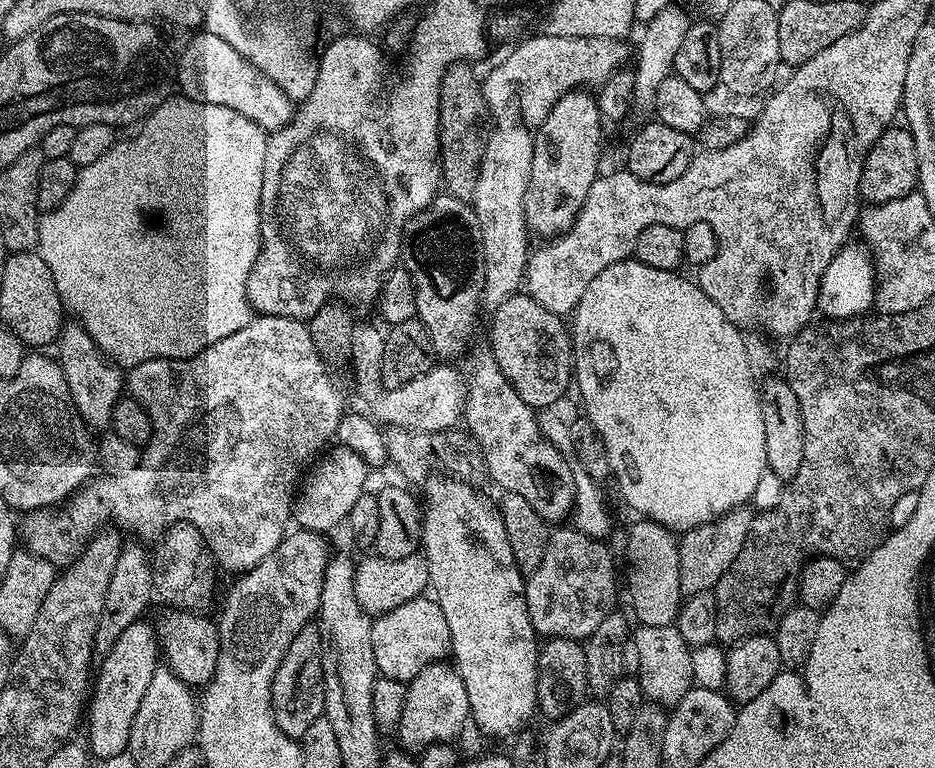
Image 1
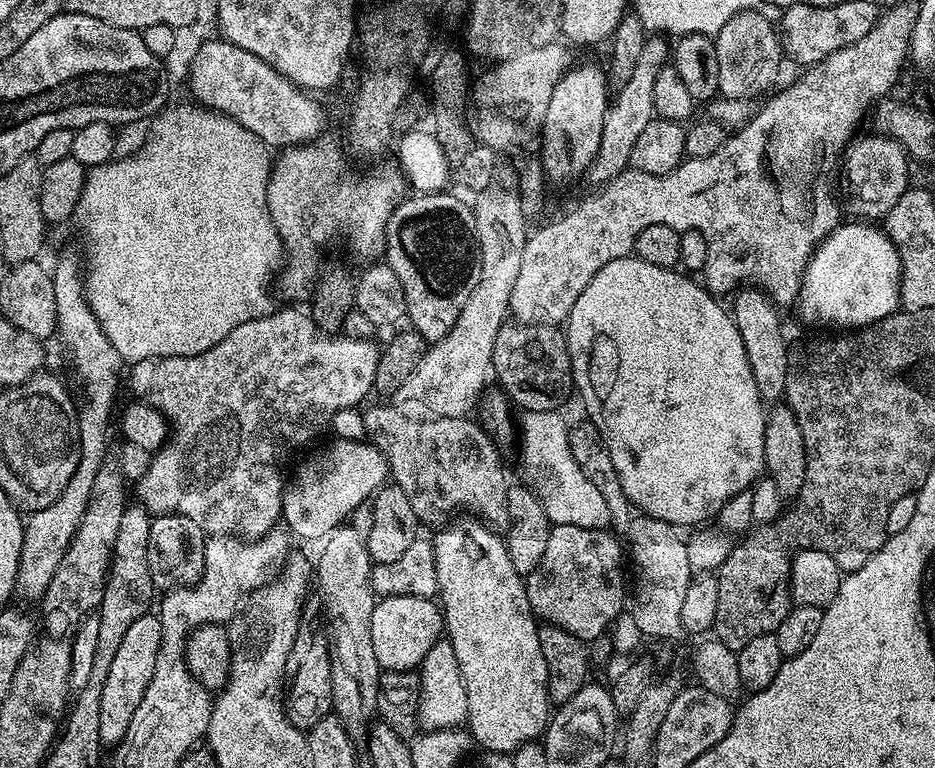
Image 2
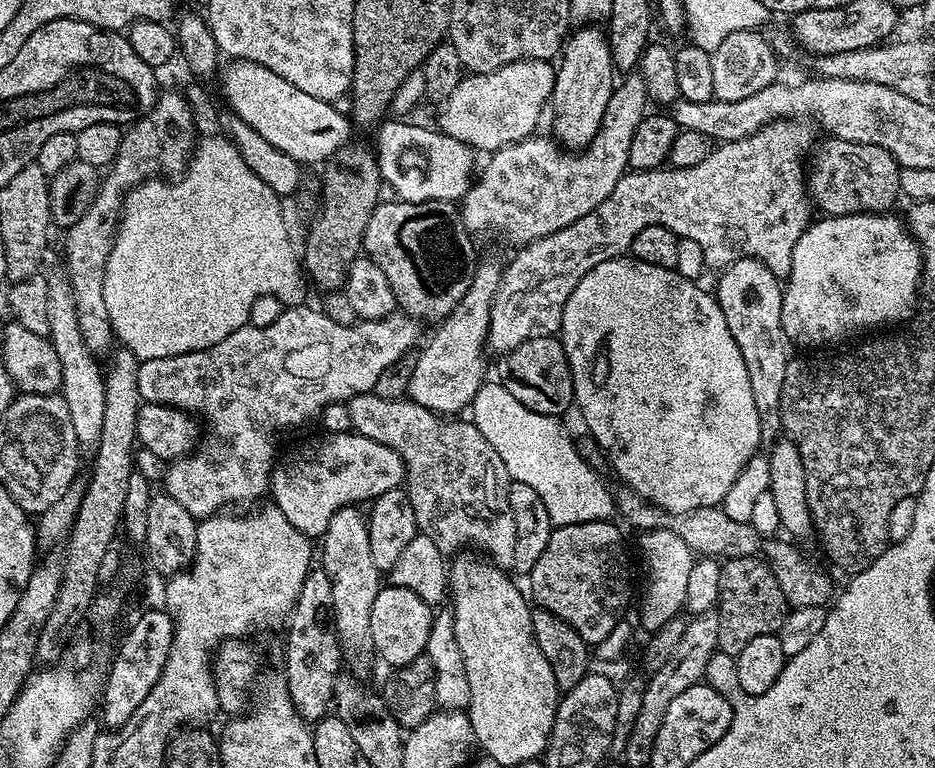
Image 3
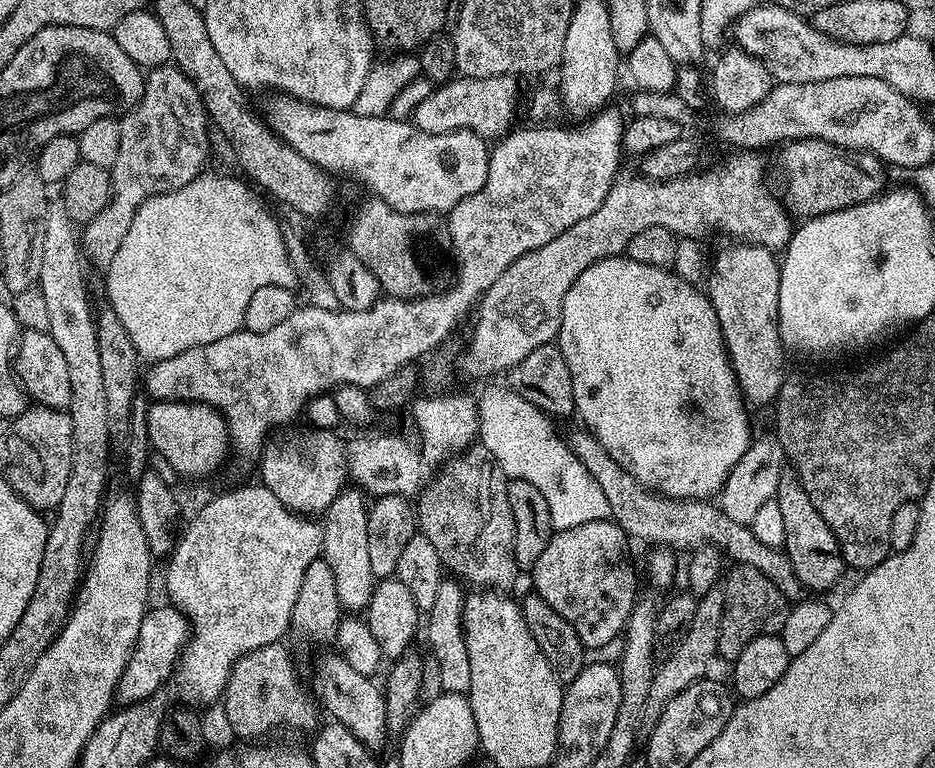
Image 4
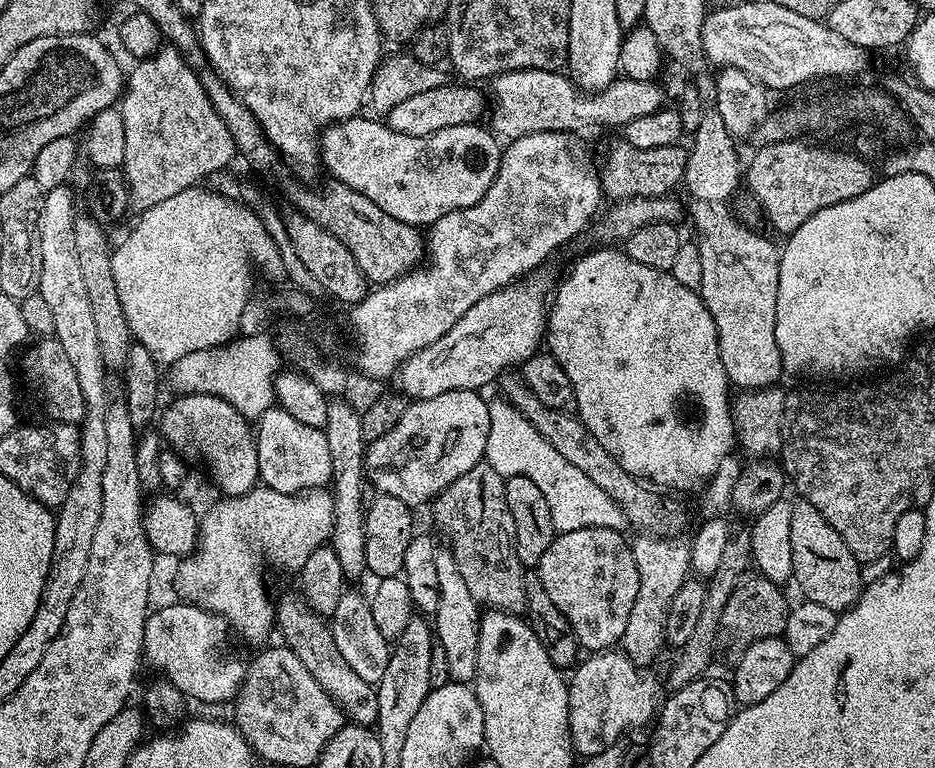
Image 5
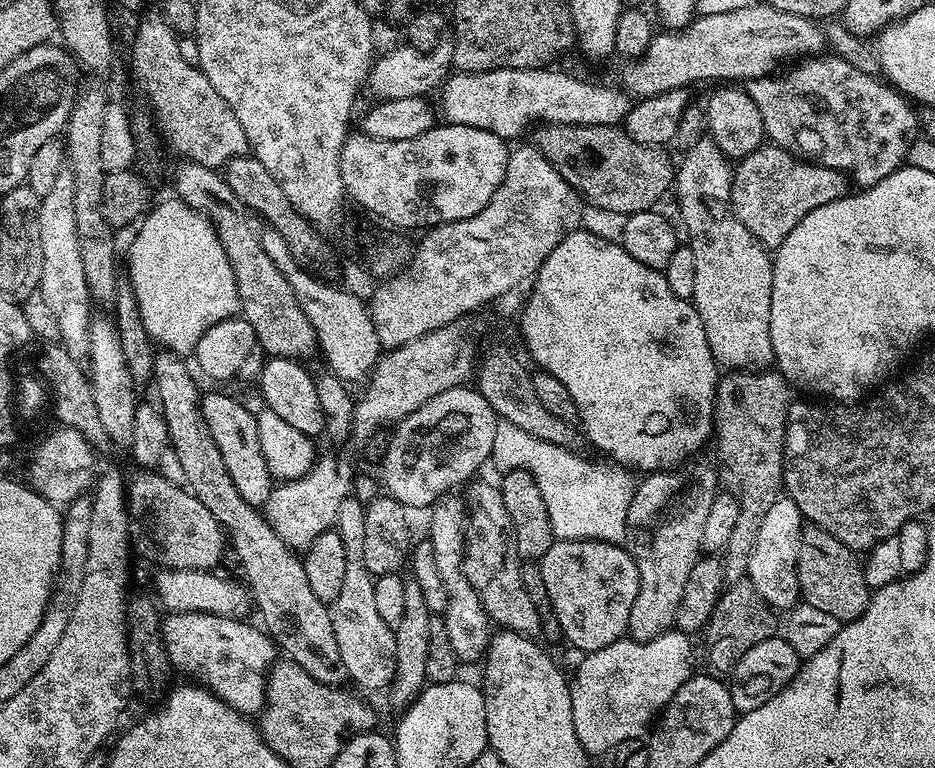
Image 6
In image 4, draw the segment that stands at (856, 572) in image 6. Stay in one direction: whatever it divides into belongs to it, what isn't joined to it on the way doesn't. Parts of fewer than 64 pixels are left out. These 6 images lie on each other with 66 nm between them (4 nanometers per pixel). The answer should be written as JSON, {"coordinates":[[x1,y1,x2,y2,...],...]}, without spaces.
{"coordinates":[[795,471,782,472,775,500,778,502,778,511,782,513,786,530,782,551,790,558,790,564,794,566,800,584,812,594,830,591,843,578,844,572,846,573,844,557,840,554,840,543,837,542,830,526,826,526,826,518,818,514,818,506,810,502,810,494,806,494]]}

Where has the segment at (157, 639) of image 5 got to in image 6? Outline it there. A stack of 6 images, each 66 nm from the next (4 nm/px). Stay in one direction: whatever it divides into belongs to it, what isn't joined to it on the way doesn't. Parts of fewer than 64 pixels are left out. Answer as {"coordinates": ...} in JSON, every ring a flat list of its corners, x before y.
{"coordinates":[[174,612,162,620,164,649,171,667,189,672,224,704,249,718,257,717,268,699,268,672,278,659,275,640,255,623,205,612]]}

